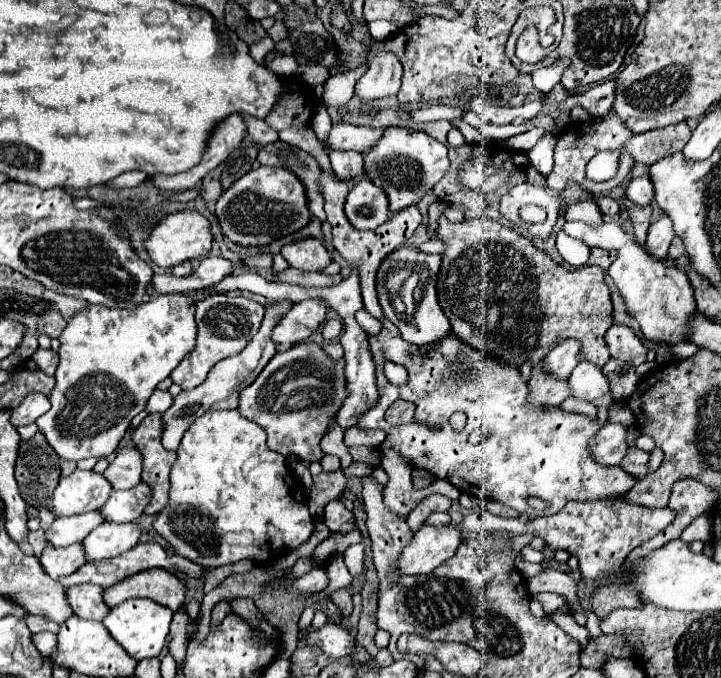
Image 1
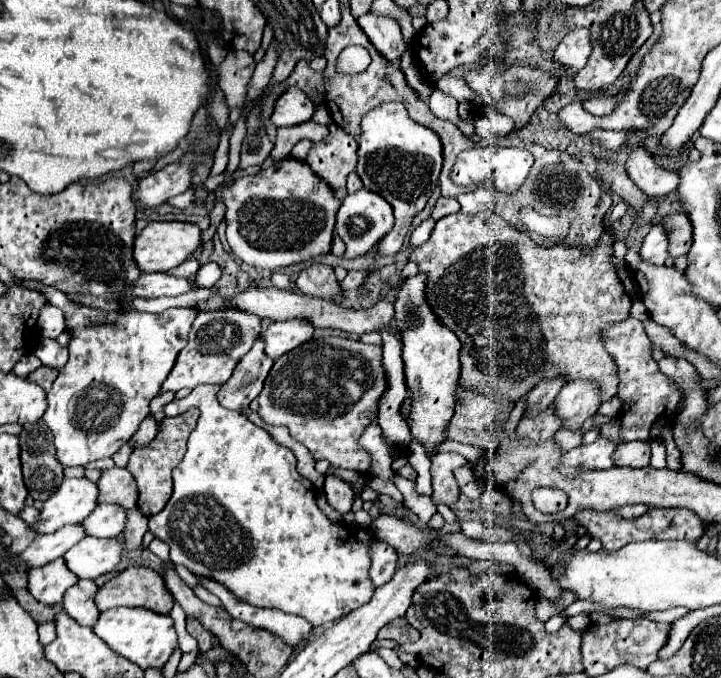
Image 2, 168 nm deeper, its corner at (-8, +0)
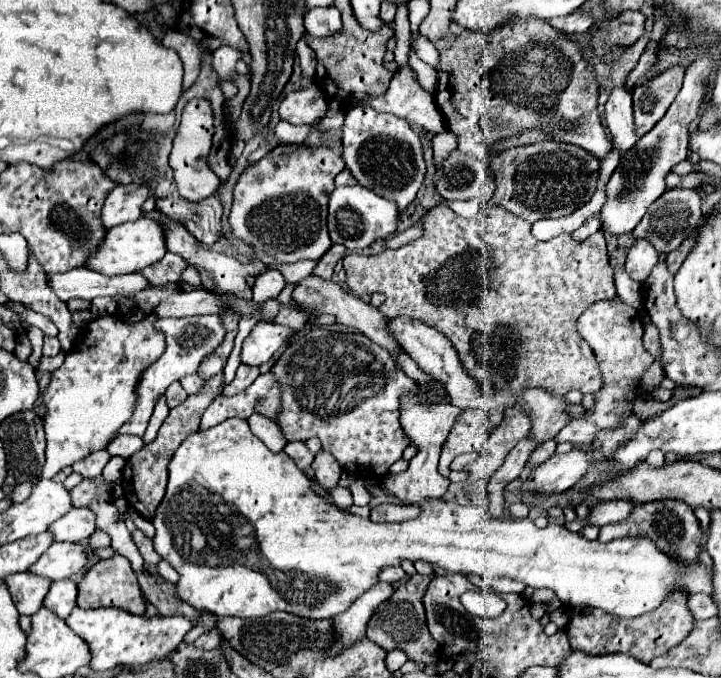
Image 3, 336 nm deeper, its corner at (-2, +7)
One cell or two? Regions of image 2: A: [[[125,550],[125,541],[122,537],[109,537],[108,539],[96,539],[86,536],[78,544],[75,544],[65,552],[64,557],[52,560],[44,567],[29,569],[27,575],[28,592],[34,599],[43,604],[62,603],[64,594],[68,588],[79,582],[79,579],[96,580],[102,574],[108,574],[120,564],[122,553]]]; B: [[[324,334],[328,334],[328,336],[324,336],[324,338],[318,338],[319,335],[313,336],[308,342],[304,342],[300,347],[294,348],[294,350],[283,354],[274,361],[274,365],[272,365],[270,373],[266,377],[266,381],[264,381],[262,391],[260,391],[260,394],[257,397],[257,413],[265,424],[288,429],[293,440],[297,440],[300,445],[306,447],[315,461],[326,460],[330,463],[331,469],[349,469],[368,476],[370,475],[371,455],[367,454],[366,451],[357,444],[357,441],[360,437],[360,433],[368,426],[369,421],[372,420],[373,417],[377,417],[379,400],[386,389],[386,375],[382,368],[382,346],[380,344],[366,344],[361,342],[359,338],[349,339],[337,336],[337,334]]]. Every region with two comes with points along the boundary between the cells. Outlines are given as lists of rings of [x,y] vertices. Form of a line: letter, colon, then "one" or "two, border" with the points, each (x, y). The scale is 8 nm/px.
A: two, border (64, 557), (64, 564), (78, 579)
B: one

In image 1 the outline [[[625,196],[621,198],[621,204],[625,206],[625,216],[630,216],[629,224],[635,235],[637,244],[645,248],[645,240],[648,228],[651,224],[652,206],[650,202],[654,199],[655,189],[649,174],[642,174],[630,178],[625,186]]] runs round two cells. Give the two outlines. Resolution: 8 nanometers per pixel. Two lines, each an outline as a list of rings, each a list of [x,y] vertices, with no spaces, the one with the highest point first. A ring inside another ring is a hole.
[[[647,173],[630,178],[625,191],[627,198],[640,206],[650,205],[655,196],[653,182]]]
[[[627,196],[621,197],[621,204],[625,206],[625,216],[630,216],[629,224],[632,225],[632,230],[635,235],[635,240],[637,244],[640,244],[642,248],[645,248],[645,240],[647,237],[648,228],[651,224],[652,217],[652,206],[640,206],[639,204],[634,204]]]

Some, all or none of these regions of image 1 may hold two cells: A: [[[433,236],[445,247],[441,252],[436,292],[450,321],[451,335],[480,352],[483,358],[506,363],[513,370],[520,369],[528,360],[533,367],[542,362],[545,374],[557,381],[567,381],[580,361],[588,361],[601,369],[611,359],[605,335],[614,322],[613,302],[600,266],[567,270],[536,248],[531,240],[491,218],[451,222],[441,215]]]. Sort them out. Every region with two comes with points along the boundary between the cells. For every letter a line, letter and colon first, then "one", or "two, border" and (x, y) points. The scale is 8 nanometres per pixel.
A: two, border (581, 360), (579, 344), (569, 338), (556, 345), (543, 361)

